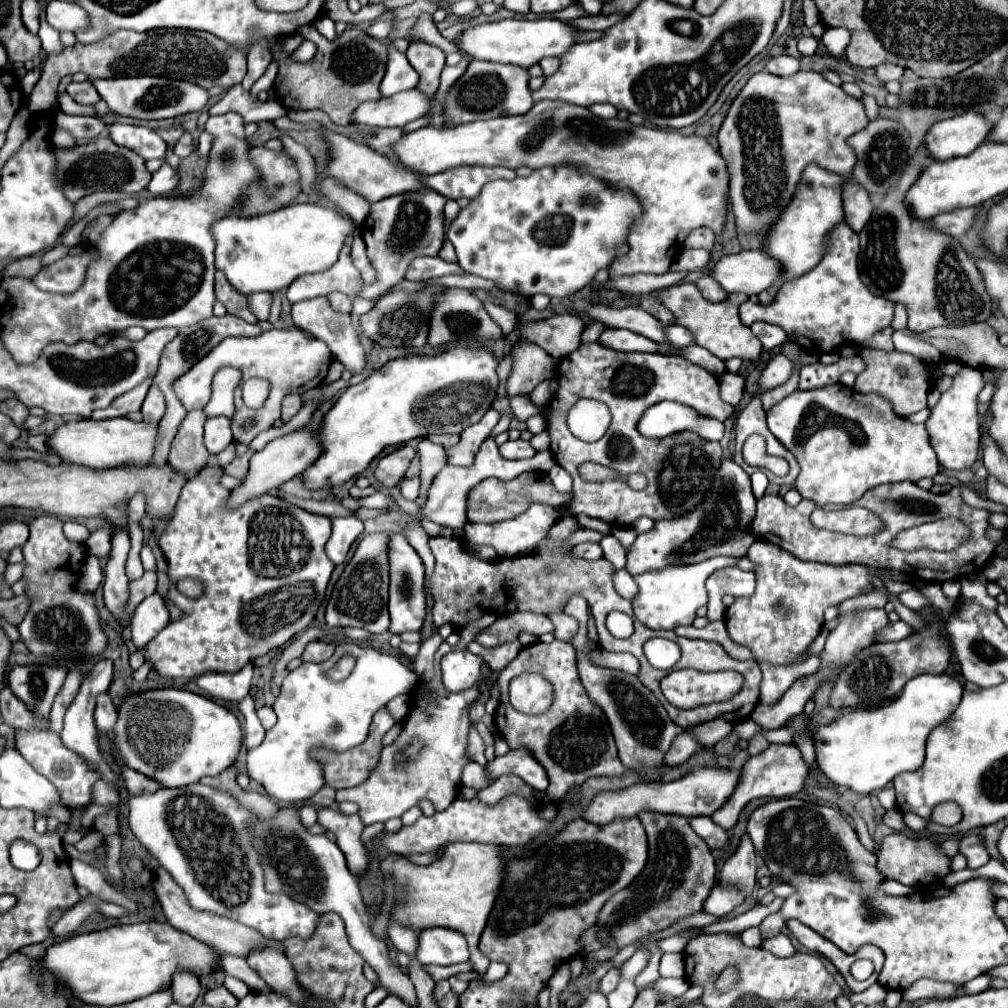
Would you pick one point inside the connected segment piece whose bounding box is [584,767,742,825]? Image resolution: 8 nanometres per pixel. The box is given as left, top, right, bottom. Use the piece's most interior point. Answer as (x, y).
(704, 790)

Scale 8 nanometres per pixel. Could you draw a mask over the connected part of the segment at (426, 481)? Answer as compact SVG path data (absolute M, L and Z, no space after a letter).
M422 439L418 445L418 457L422 463L422 471L420 471L420 479L422 479L422 487L420 487L420 495L426 495L426 489L430 487L434 475L448 465L448 457L446 457L446 449L440 445L430 443L428 439Z

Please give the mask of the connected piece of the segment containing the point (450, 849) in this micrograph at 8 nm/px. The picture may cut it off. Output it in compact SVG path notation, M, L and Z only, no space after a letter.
M450 843L444 849L444 855L426 867L414 865L400 855L392 855L380 863L384 875L394 875L394 897L398 897L402 889L408 889L408 901L404 901L404 905L400 905L400 901L398 905L392 905L390 915L420 929L448 927L462 931L468 939L468 947L472 953L470 961L474 965L474 971L480 975L486 973L490 959L484 953L480 953L478 941L486 927L488 915L496 903L496 895L500 893L504 867L506 857L502 855L502 847L492 843Z

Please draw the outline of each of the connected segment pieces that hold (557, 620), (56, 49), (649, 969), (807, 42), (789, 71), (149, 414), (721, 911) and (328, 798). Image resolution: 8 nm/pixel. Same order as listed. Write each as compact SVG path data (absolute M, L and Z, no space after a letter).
M563 612L549 616L554 623L554 637L558 640L569 642L579 629L577 620Z
M42 15L42 23L40 23L40 31L38 31L38 37L42 39L42 49L48 53L48 55L58 55L62 51L62 43L60 43L60 37L58 37L58 31L52 29L44 15Z
M656 941L644 943L642 949L650 949L652 956L646 968L636 977L635 985L639 991L646 988L650 983L656 981L659 977L659 964L662 954L656 949Z
M802 37L798 41L798 51L802 55L814 55L816 53L816 47L818 47L818 41L814 37Z
M778 55L778 57L772 57L772 59L766 63L766 71L772 73L772 75L780 75L780 77L794 75L798 69L800 69L798 59L790 57L790 55Z
M150 387L144 405L142 405L142 415L144 421L160 421L162 415L166 411L166 403L164 403L164 395L160 393L158 387Z
M714 887L710 897L704 903L704 911L722 919L724 915L732 913L738 905L742 905L742 901L744 901L744 897L738 891L728 891L728 889L722 889L722 887Z
M324 787L324 789L320 789L316 795L312 795L312 799L310 799L310 805L314 805L314 807L330 807L332 803L334 803L334 789L332 787Z

